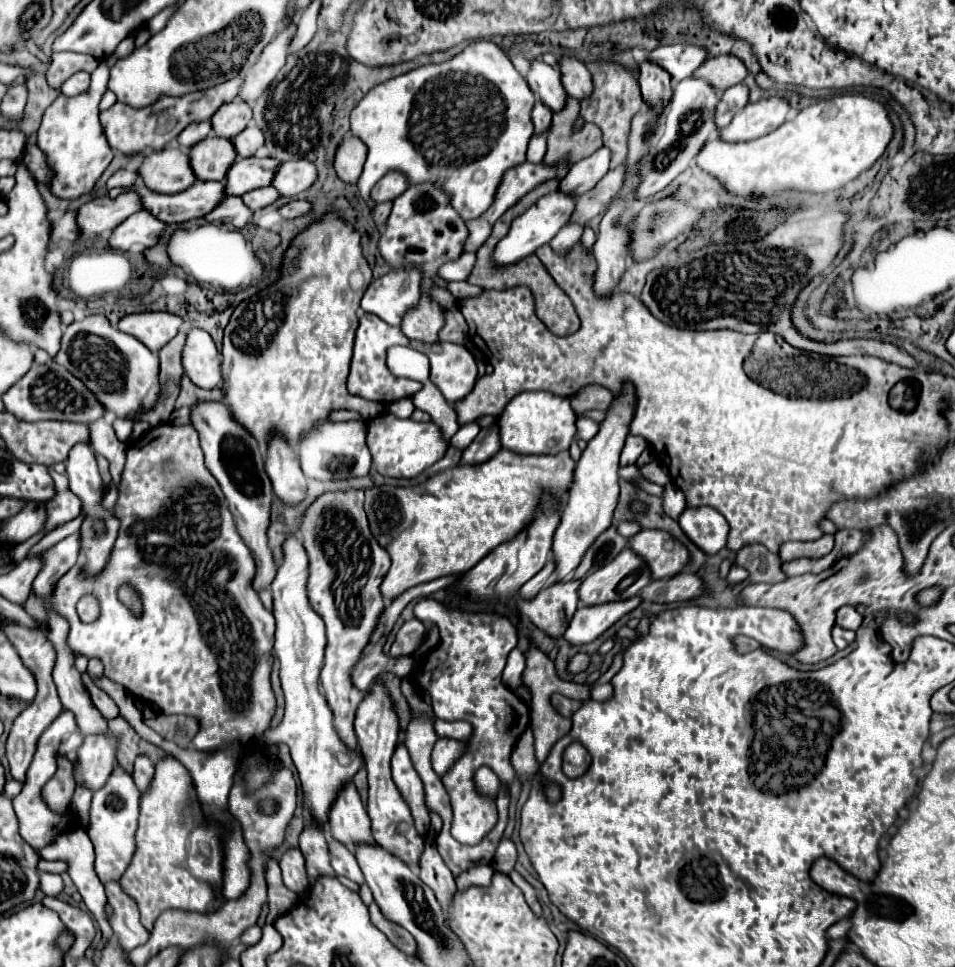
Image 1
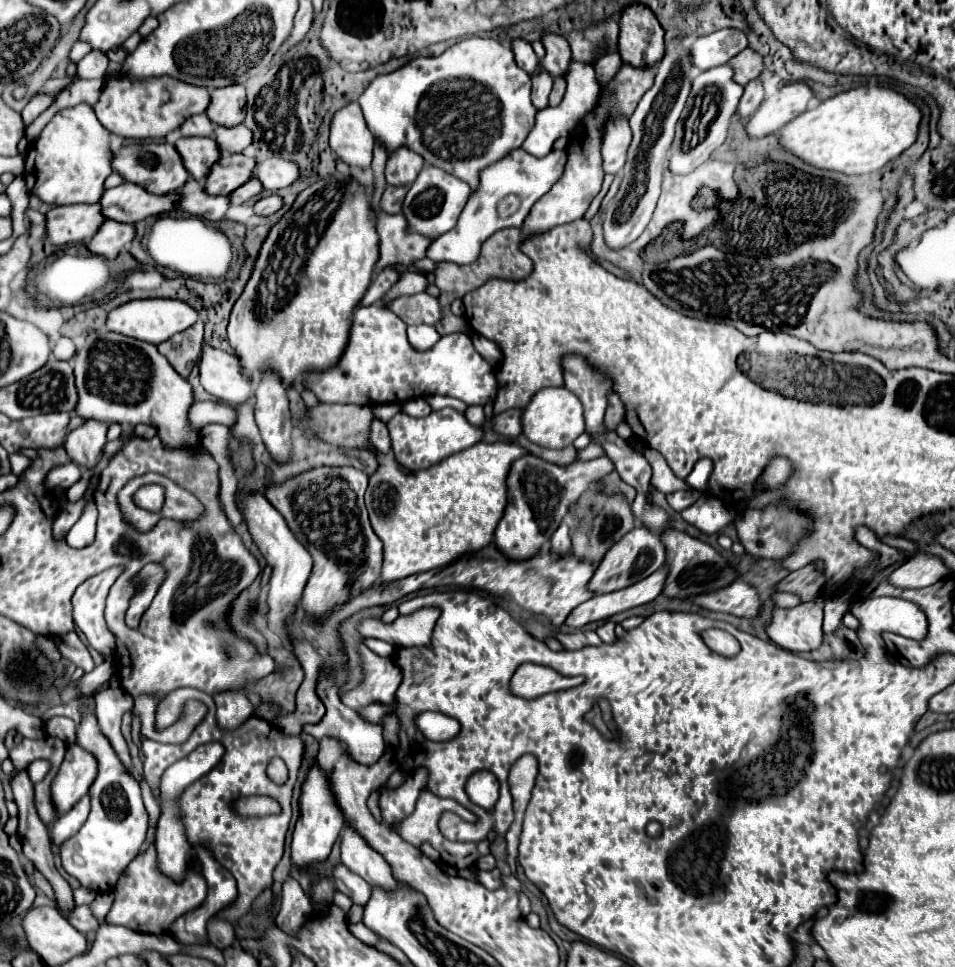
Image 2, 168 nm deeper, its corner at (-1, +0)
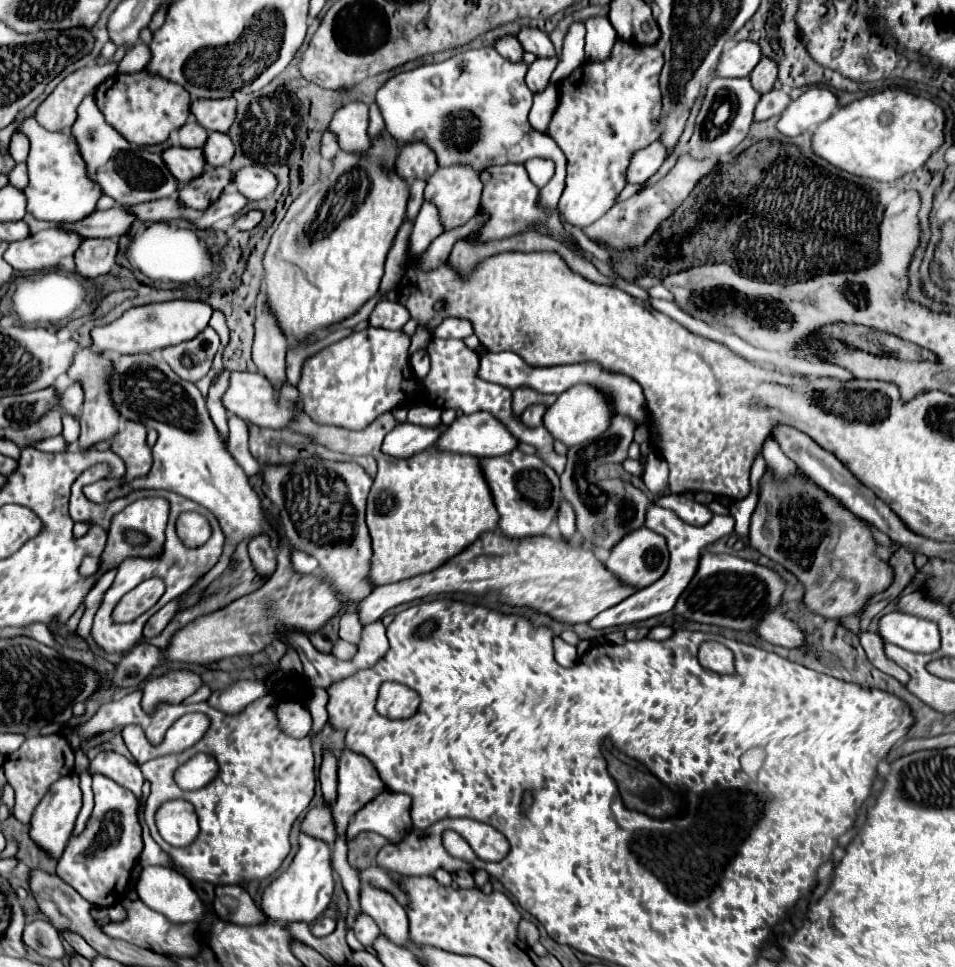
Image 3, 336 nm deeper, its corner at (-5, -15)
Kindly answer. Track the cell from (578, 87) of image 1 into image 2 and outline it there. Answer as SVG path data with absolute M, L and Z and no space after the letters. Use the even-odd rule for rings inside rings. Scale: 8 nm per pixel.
M548 33L542 37L542 43L546 47L546 57L542 59L544 69L548 69L552 77L564 77L568 73L568 65L572 63L572 51L568 41L560 35Z

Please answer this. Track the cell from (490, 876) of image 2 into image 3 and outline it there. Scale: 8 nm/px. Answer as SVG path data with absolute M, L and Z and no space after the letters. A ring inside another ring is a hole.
M468 870L454 872L454 874L452 874L452 880L454 880L460 888L474 888L474 880L472 880L472 874L470 874Z

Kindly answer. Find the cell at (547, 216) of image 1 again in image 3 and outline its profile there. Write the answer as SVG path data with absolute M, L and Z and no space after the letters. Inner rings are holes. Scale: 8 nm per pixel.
M618 38L608 60L586 60L560 82L558 106L546 134L556 140L568 160L566 188L558 208L570 224L584 228L604 216L628 184L626 170L632 154L660 138L662 66L664 54L658 42L644 46Z

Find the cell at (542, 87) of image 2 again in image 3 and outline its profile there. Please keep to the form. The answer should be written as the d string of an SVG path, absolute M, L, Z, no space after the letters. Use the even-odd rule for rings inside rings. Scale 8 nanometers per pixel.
M536 58L534 64L530 64L528 74L526 74L526 84L532 92L540 92L546 88L552 70L556 68L558 58Z

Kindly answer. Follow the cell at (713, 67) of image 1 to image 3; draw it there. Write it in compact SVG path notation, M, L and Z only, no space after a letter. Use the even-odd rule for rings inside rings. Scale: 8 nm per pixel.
M762 58L758 62L758 66L750 74L752 86L762 94L766 94L766 92L770 92L774 88L776 78L778 78L778 64L772 58Z

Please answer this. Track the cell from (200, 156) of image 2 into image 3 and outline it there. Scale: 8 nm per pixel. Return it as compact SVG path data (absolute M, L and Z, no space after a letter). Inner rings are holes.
M172 146L162 152L162 160L166 168L172 172L176 182L180 186L188 184L192 178L200 176L204 168L204 154L200 148L182 148L182 146Z

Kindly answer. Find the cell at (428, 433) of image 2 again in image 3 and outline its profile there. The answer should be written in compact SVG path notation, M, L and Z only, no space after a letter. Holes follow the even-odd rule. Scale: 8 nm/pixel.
M490 412L462 414L436 442L440 450L470 456L502 456L518 448L518 440Z

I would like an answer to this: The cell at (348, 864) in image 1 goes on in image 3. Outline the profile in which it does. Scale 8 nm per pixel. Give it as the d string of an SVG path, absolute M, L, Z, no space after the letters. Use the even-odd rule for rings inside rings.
M360 914L360 916L358 916L358 920L356 920L356 924L354 924L354 934L356 934L358 942L360 942L364 948L372 950L374 940L380 936L380 930L376 928L376 924L372 922L372 918L370 918L370 916Z

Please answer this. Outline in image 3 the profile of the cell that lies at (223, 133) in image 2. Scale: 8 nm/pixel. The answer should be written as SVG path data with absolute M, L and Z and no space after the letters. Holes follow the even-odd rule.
M212 132L204 144L204 160L210 166L224 166L234 154L232 140L222 132Z

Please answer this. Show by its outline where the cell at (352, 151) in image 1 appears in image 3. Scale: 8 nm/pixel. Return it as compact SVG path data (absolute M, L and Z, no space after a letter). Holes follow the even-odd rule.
M364 102L346 104L332 116L330 130L338 134L340 148L354 154L364 154L370 146L368 138L368 106Z

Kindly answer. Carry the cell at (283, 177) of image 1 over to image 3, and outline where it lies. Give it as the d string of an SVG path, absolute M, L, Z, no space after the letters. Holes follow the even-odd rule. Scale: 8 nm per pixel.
M248 166L232 174L232 184L238 188L240 194L248 196L248 200L262 200L274 192L278 182L266 168Z

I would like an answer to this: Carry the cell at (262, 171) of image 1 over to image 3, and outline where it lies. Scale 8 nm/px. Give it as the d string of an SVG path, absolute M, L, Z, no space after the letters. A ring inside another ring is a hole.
M206 166L196 180L190 180L186 186L178 188L178 200L186 208L206 210L230 184L230 180L232 180L232 172L228 168Z

